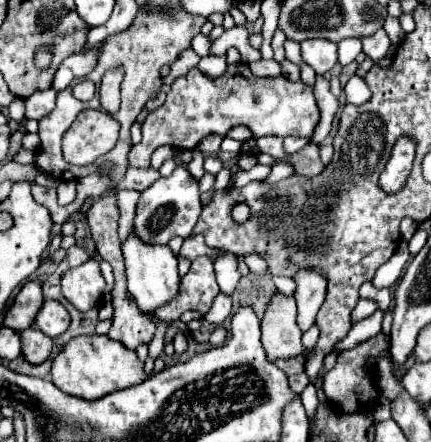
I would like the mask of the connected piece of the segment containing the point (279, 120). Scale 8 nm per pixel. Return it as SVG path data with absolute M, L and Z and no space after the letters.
M246 63L228 65L222 77L206 77L198 73L198 67L190 69L186 75L178 77L166 101L148 113L144 119L142 141L130 151L130 165L136 169L148 169L152 153L162 145L172 145L178 149L196 149L198 143L210 135L218 133L224 137L232 127L246 125L254 137L262 135L300 135L310 137L318 125L320 109L316 105L312 87L302 81L290 81L286 77L256 77Z

